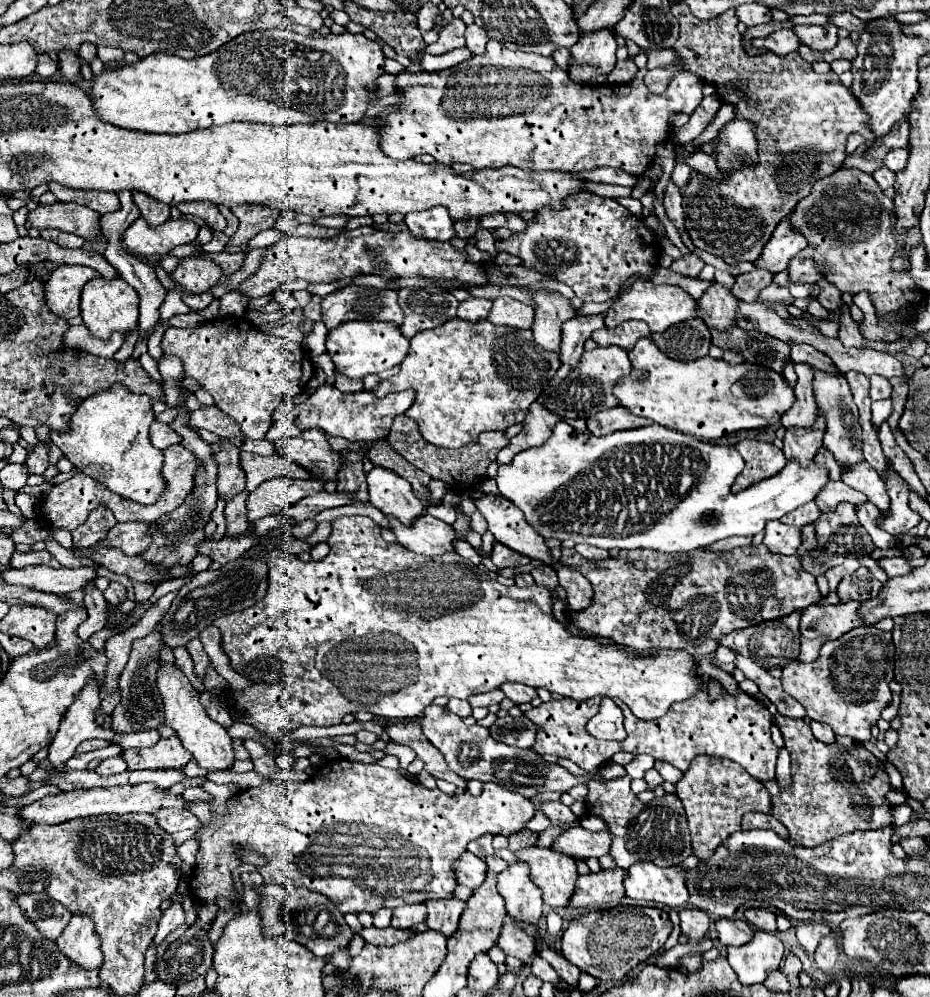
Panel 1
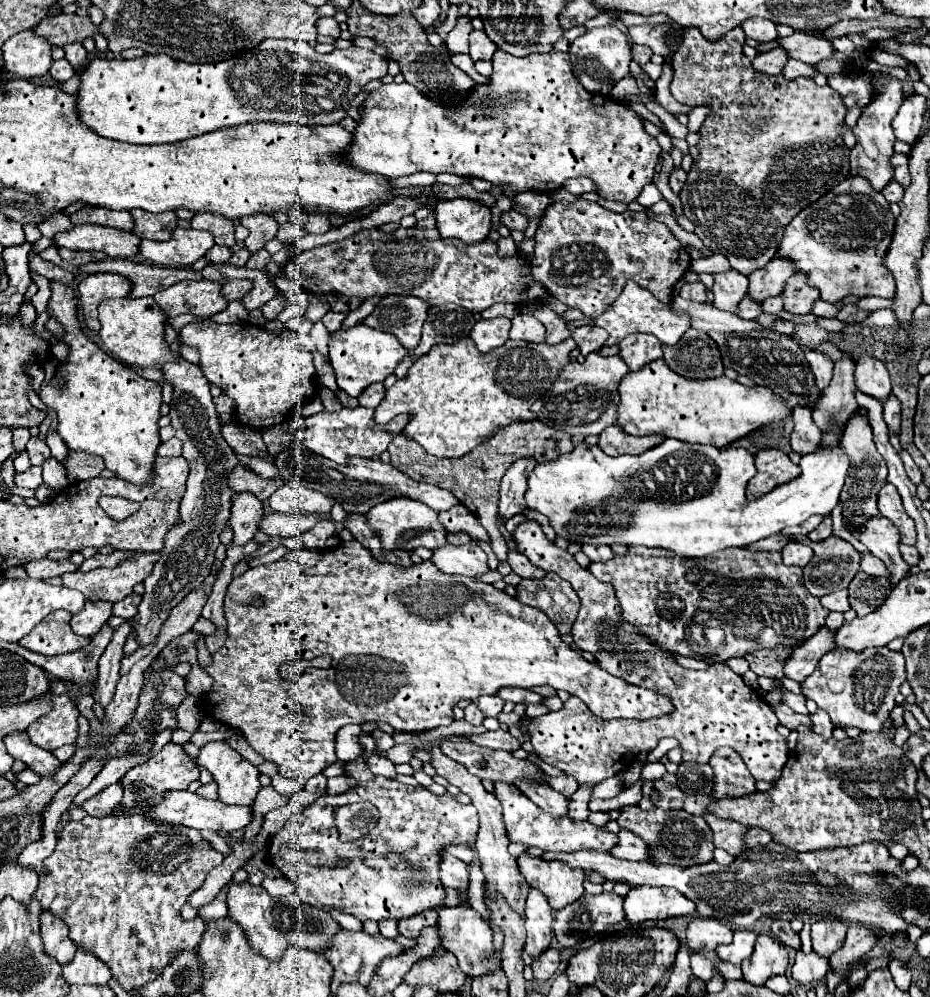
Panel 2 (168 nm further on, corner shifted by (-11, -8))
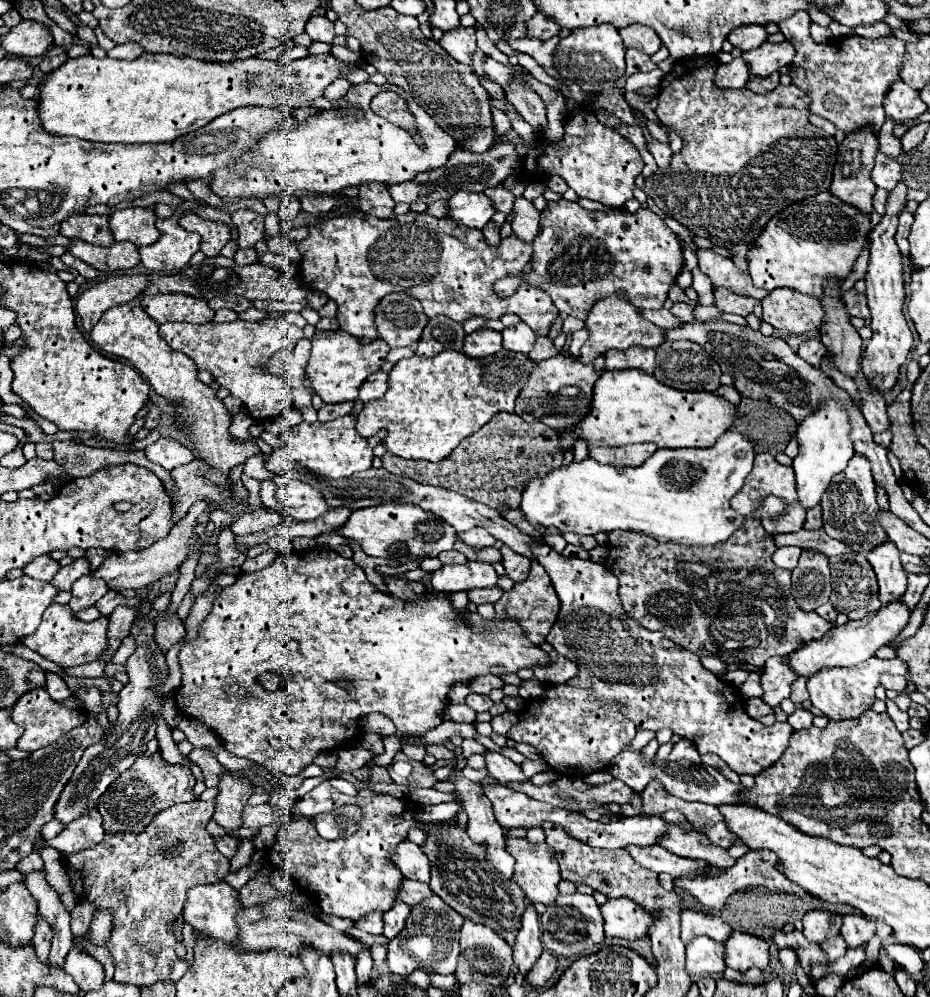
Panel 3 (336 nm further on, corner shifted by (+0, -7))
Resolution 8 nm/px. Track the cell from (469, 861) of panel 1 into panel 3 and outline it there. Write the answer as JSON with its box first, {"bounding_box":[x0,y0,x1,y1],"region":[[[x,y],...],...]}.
{"bounding_box":[392,842,430,882],"region":[[[402,842],[396,852],[392,854],[392,862],[402,870],[404,878],[410,880],[420,880],[420,882],[430,882],[430,860],[422,852],[420,846],[412,842]]]}

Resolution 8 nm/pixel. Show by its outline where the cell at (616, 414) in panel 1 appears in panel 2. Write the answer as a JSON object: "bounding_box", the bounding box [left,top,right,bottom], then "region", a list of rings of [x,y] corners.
{"bounding_box":[599,425,665,457],"region":[[[613,425],[613,427],[607,427],[607,431],[603,431],[599,435],[599,449],[609,457],[641,455],[641,453],[657,447],[663,441],[665,441],[665,435],[633,437],[633,435],[627,435],[625,431],[619,431],[619,427]]]}

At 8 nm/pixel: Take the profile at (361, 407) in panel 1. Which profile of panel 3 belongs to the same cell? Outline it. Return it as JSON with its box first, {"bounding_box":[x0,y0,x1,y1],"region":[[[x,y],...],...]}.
{"bounding_box":[266,414,384,478],"region":[[[348,414],[326,423],[308,424],[304,420],[298,426],[292,426],[282,432],[280,438],[282,438],[282,446],[278,450],[274,450],[266,460],[266,468],[270,472],[290,470],[294,466],[294,462],[300,462],[304,468],[308,468],[310,472],[316,472],[320,476],[346,478],[346,476],[352,476],[354,472],[368,470],[372,466],[374,440],[382,442],[384,430],[380,430],[374,438],[362,438],[356,432],[356,418]]]}

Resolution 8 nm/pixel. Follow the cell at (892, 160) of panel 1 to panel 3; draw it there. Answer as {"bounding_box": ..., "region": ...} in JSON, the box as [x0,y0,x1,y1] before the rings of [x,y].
{"bounding_box":[872,152,902,192],"region":[[[878,152],[878,156],[876,156],[876,166],[874,166],[874,170],[872,170],[872,180],[874,180],[874,184],[890,192],[890,190],[898,184],[900,178],[902,178],[902,168],[900,168],[898,160],[892,158],[892,156],[886,156],[886,154],[882,154],[882,152]]]}

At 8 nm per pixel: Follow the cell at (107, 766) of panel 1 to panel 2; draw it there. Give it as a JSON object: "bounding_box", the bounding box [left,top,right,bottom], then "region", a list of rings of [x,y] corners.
{"bounding_box":[81,783,123,819],"region":[[[119,783],[109,785],[109,787],[103,789],[99,795],[91,797],[89,801],[85,801],[81,807],[87,811],[87,815],[103,819],[103,817],[111,815],[111,813],[115,811],[115,807],[119,805],[119,799],[121,799],[121,795],[123,795],[121,789],[123,789],[123,787],[119,787]]]}

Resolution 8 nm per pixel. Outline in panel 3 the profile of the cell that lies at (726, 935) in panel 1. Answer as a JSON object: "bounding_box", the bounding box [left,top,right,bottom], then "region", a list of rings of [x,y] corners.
{"bounding_box":[686,938,724,980],"region":[[[694,938],[686,946],[686,972],[694,978],[710,976],[714,980],[724,976],[724,944],[710,938]]]}

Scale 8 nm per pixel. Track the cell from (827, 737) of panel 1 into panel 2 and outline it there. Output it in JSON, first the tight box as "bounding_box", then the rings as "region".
{"bounding_box":[811,709,833,737],"region":[[[817,709],[817,713],[811,715],[811,729],[817,735],[825,735],[825,737],[833,735],[833,723],[831,723],[829,715],[823,709]]]}

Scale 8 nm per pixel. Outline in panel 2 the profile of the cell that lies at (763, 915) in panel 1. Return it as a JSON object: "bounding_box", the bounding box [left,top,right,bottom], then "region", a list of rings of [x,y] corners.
{"bounding_box":[771,919,801,949],"region":[[[773,919],[773,925],[771,925],[771,931],[773,935],[787,947],[793,947],[793,949],[801,948],[801,939],[797,933],[793,933],[791,925],[787,919]]]}

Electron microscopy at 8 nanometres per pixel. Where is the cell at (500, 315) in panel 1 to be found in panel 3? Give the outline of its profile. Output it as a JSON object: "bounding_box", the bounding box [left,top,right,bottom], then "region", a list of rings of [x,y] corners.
{"bounding_box":[502,322,536,354],"region":[[[518,322],[516,326],[504,328],[502,336],[504,336],[506,350],[522,352],[522,354],[528,354],[534,348],[534,340],[536,340],[536,334],[530,330],[526,322]]]}

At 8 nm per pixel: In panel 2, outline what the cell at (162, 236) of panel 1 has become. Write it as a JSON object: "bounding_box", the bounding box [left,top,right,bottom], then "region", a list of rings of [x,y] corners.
{"bounding_box":[141,227,215,267],"region":[[[177,227],[169,241],[155,243],[149,239],[141,241],[141,255],[147,261],[163,267],[191,267],[215,245],[209,231]]]}

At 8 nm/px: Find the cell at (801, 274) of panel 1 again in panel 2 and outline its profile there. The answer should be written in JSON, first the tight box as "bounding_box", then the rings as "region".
{"bounding_box":[781,275,819,315],"region":[[[793,275],[781,293],[783,297],[783,309],[791,315],[807,315],[813,311],[815,301],[819,299],[819,291],[813,287],[807,287],[803,275]]]}

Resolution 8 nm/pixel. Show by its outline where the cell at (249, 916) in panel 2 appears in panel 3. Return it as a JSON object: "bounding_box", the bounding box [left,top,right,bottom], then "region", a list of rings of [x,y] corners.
{"bounding_box":[184,882,242,942],"region":[[[226,882],[202,884],[188,892],[184,904],[184,920],[198,932],[236,942],[236,914],[242,910],[240,894]]]}

